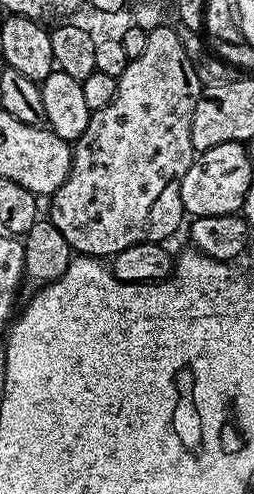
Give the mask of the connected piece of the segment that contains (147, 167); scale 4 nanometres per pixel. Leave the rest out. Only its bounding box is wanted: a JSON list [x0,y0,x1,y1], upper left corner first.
[49,24,201,260]

